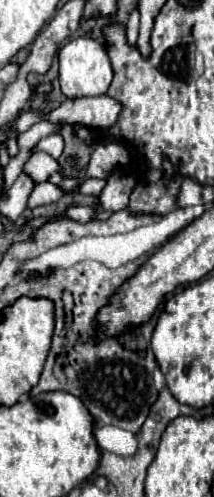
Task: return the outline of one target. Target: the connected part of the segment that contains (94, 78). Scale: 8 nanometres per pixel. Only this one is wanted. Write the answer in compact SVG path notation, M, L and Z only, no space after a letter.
M76 37L64 43L62 49L58 51L58 63L60 63L60 87L62 93L70 99L104 95L112 83L112 67L106 49L92 37Z

